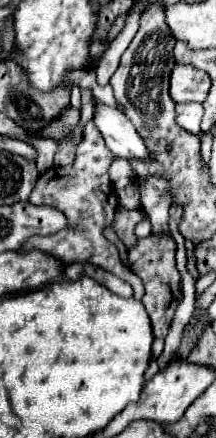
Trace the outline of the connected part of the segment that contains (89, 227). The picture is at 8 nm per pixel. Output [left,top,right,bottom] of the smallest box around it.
[21,121,143,297]

